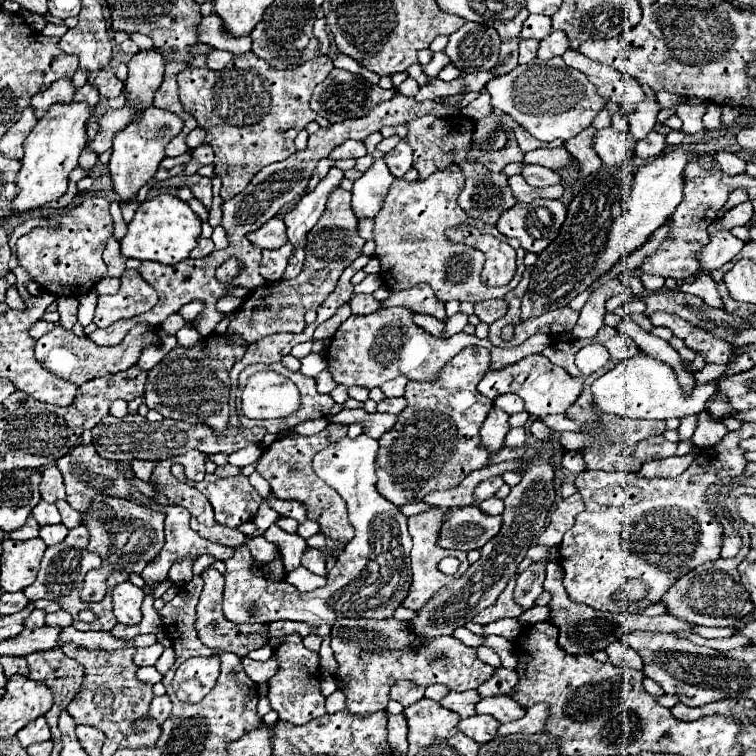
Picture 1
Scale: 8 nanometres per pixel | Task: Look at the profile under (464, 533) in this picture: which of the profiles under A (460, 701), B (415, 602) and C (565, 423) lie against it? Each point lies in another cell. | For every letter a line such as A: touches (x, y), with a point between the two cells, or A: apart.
A: apart
B: touches (440, 533)
C: apart

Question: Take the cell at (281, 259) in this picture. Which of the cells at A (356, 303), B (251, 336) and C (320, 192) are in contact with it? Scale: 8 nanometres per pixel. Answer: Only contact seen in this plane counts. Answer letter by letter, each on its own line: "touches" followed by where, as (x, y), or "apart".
A: apart
B: touches (274, 280)
C: touches (289, 257)

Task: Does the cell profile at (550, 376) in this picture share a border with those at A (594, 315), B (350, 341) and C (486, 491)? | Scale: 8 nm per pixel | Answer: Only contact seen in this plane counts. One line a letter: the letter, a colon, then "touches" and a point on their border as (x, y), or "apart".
A: apart
B: touches (515, 362)
C: apart

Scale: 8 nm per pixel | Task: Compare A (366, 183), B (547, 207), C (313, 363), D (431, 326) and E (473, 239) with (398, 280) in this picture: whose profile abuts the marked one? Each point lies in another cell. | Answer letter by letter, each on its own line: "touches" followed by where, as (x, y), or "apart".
A: touches (385, 198)
B: touches (519, 243)
C: apart
D: apart
E: touches (483, 252)

